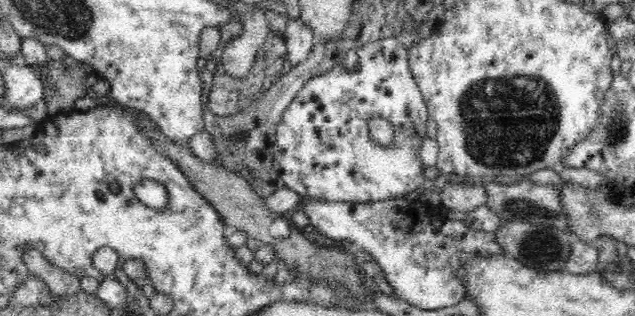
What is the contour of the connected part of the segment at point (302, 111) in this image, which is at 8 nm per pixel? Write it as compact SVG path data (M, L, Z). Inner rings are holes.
M396 37L385 38L374 42L365 44L359 51L357 51L358 60L354 64L355 70L345 69L345 63L337 64L333 66L331 70L328 70L325 74L311 78L309 82L303 85L303 88L299 90L297 96L295 96L293 102L285 110L283 110L281 122L277 126L277 134L275 142L275 148L273 150L273 169L283 178L285 186L298 193L300 197L307 199L319 199L327 202L352 202L352 203L370 203L382 201L385 199L397 199L402 200L409 193L421 188L423 182L425 182L425 172L423 171L423 163L419 158L419 146L423 144L423 138L427 137L427 120L428 120L428 108L424 101L423 95L413 78L413 73L410 69L408 49L404 48L396 39ZM374 116L379 118L385 118L391 122L394 128L393 144L390 147L383 147L375 141L369 133L369 120Z

